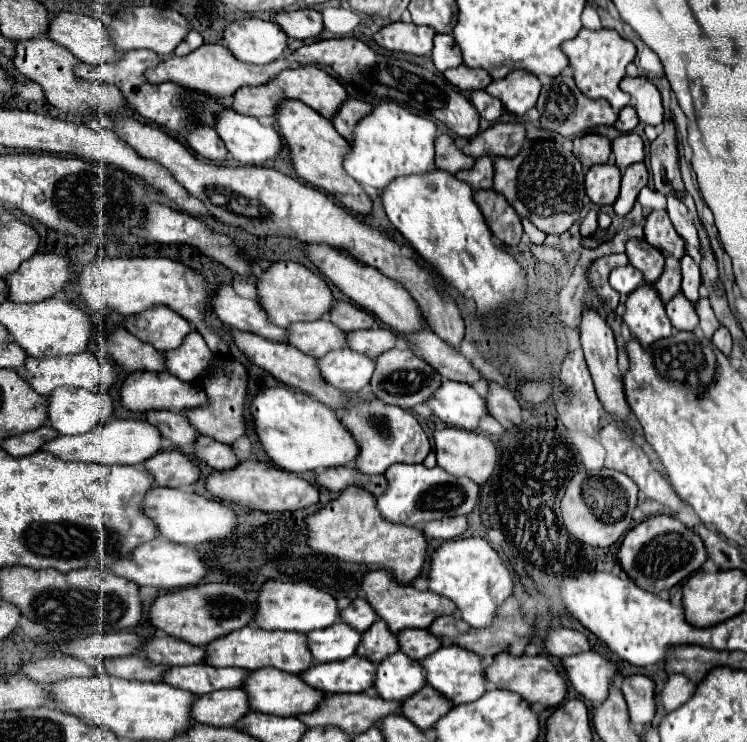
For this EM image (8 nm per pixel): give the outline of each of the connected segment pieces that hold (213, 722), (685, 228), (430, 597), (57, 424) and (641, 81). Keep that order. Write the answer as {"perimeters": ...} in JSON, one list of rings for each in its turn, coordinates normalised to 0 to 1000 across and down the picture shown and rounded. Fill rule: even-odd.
{"perimeters":[[[[323,927],[290,930],[264,938],[256,949],[256,968],[280,978],[315,978],[333,960],[331,935]]],[[[893,264],[893,286],[896,286],[896,294],[906,310],[906,315],[917,323],[917,329],[922,334],[930,334],[936,337],[936,321],[933,321],[933,310],[928,305],[928,296],[922,291],[922,283],[920,278],[904,267],[904,264]]],[[[497,768],[486,776],[483,795],[489,798],[489,809],[497,814],[502,827],[515,836],[518,846],[531,854],[542,846],[574,846],[574,841],[590,830],[590,827],[609,827],[606,811],[596,809],[593,803],[585,803],[574,795],[561,798],[553,790],[545,787],[531,787],[515,768]]],[[[74,523],[63,534],[63,569],[79,585],[111,585],[149,558],[149,536],[108,526]]],[[[834,105],[831,121],[845,129],[845,140],[853,148],[853,156],[861,167],[882,170],[888,164],[885,127],[874,111],[866,105]]]]}

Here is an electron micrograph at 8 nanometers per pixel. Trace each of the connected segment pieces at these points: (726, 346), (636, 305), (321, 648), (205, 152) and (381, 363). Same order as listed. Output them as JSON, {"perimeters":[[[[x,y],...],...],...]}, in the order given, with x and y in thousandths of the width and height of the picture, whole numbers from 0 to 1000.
{"perimeters":[[[[963,439],[960,445],[957,445],[957,450],[954,450],[954,464],[968,474],[968,477],[973,477],[976,480],[976,474],[979,474],[979,453],[976,453],[976,445],[971,442],[971,439]]],[[[861,383],[853,394],[847,394],[847,399],[839,399],[837,423],[831,429],[834,429],[834,437],[842,442],[845,453],[850,453],[861,469],[869,469],[874,461],[880,461],[885,456],[896,456],[898,445],[901,445],[882,396],[869,383]]],[[[448,838],[440,846],[411,854],[411,873],[422,892],[462,889],[475,881],[481,865],[483,854],[459,838]]],[[[256,173],[250,178],[250,191],[253,197],[272,213],[288,218],[288,221],[299,221],[307,213],[307,205],[299,194],[299,189],[293,186],[293,181],[285,173]]],[[[534,466],[505,480],[502,501],[497,509],[497,526],[502,536],[515,539],[518,544],[529,544],[542,553],[553,550],[556,544],[569,542],[582,528],[582,523],[588,523],[588,518],[590,518],[590,507],[585,504],[585,499],[580,499],[569,485],[556,480],[548,469],[534,469]]]]}

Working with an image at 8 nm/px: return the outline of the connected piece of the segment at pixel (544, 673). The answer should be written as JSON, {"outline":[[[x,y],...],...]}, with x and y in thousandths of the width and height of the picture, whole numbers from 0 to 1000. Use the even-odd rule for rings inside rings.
{"outline":[[[679,879],[665,881],[660,895],[649,900],[649,916],[660,927],[695,935],[708,949],[746,951],[759,935],[759,919],[754,908],[730,884],[684,884]]]}

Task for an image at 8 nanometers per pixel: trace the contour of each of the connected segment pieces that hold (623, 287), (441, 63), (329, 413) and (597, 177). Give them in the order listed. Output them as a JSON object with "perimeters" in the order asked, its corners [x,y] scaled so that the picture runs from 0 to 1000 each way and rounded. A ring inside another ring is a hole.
{"perimeters":[[[[839,356],[837,361],[823,361],[815,372],[818,385],[831,394],[831,396],[845,396],[847,391],[853,391],[863,377],[858,372],[858,367],[853,361],[847,361],[845,356]]],[[[585,46],[580,51],[580,86],[588,97],[596,97],[601,92],[612,92],[620,86],[617,81],[617,67],[612,59],[606,59],[606,51],[601,46]]],[[[382,520],[355,523],[339,534],[333,555],[349,601],[355,604],[365,625],[376,633],[424,636],[424,631],[467,628],[478,615],[478,598],[473,598],[467,582],[456,577],[456,566],[451,566],[451,558],[414,531]]],[[[823,221],[794,224],[783,237],[783,256],[794,275],[818,278],[829,264],[831,251],[831,232]]]]}

